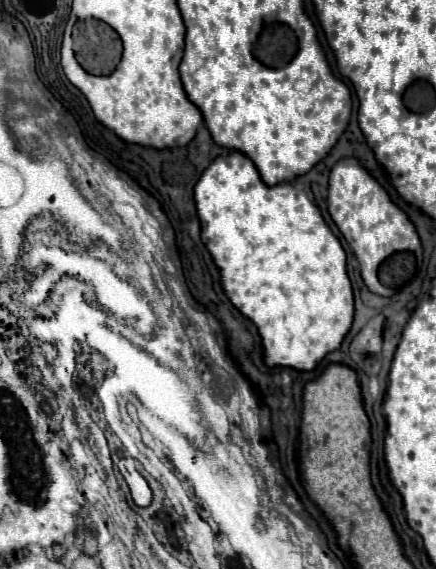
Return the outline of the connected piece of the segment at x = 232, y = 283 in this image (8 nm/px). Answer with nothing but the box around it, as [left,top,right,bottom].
[193,151,353,371]

